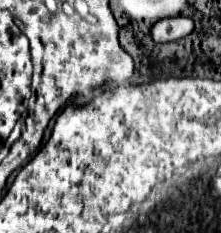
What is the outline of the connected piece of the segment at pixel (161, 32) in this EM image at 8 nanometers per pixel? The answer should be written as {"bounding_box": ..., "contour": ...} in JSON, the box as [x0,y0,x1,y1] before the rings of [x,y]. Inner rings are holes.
{"bounding_box":[152,17,194,43],"contour":[[[168,17],[168,19],[160,19],[152,27],[152,39],[156,43],[178,41],[178,39],[190,35],[192,29],[194,29],[194,21],[190,17]]]}

